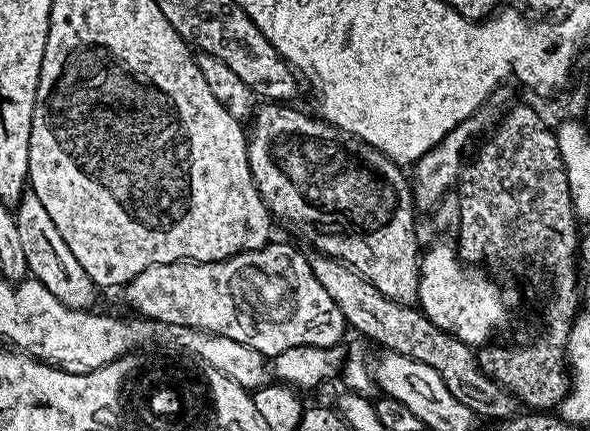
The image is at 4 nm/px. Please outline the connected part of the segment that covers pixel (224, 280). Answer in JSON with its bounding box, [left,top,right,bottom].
[123,240,347,356]

